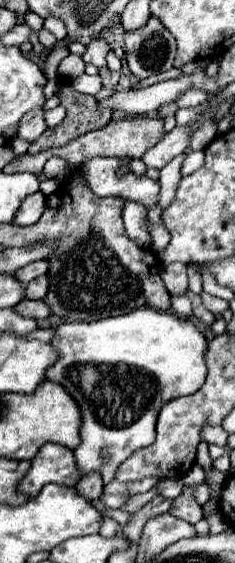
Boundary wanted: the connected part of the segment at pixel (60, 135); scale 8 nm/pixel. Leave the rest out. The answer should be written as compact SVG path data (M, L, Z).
M61 80L57 84L55 94L59 96L61 106L67 110L67 114L59 126L47 128L47 132L43 132L35 142L31 142L29 154L41 152L45 148L55 148L55 146L67 144L75 136L79 136L87 130L101 128L111 120L109 108L99 110L99 104L93 96L73 90L67 80Z

